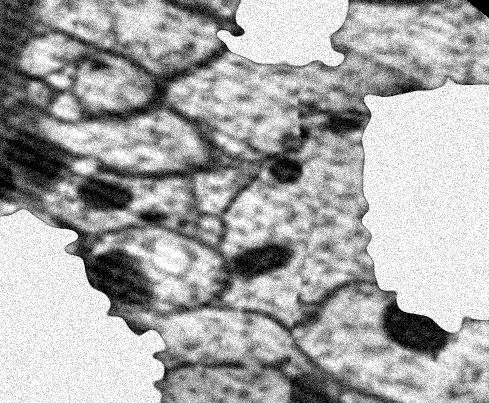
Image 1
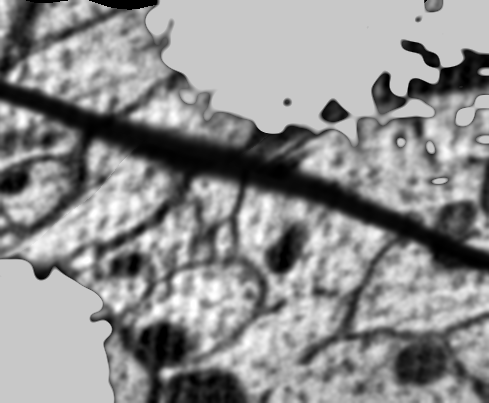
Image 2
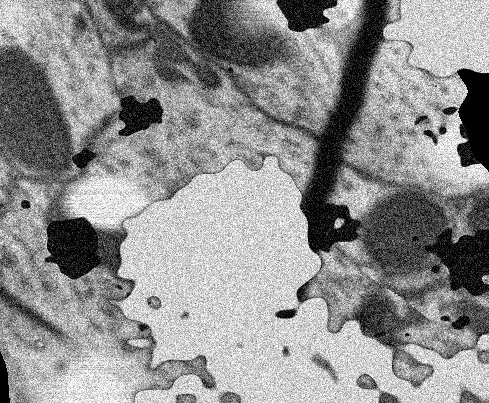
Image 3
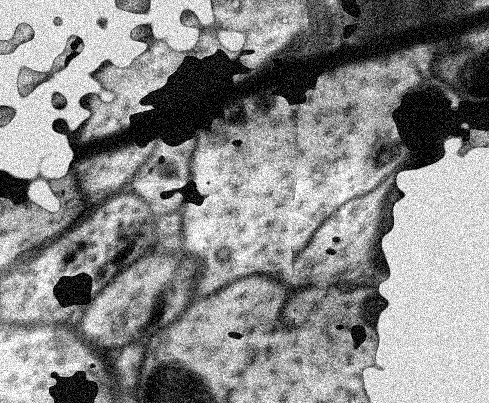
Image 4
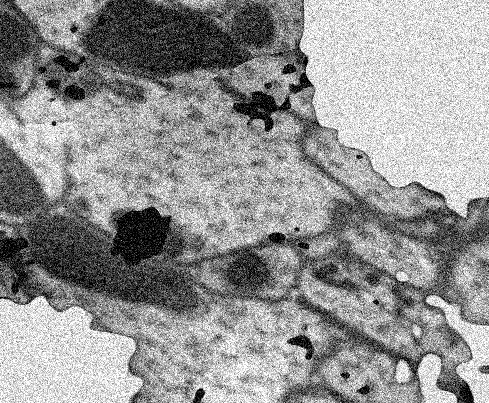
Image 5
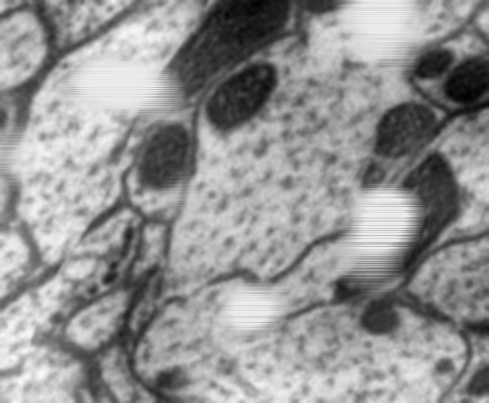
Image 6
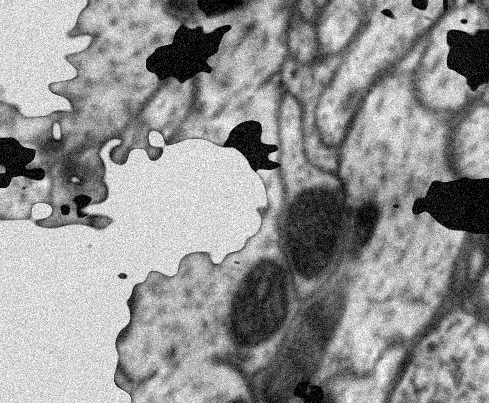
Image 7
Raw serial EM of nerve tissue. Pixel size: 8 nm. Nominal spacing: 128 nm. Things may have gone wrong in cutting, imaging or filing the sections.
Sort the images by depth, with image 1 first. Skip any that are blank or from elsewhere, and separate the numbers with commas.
1, 2, 3, 4, 5, 6, 7

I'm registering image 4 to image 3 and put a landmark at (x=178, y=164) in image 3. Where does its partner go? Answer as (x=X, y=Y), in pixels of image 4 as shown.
(x=329, y=87)

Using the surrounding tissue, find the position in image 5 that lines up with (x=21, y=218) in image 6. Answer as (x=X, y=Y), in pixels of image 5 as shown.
(x=322, y=383)

